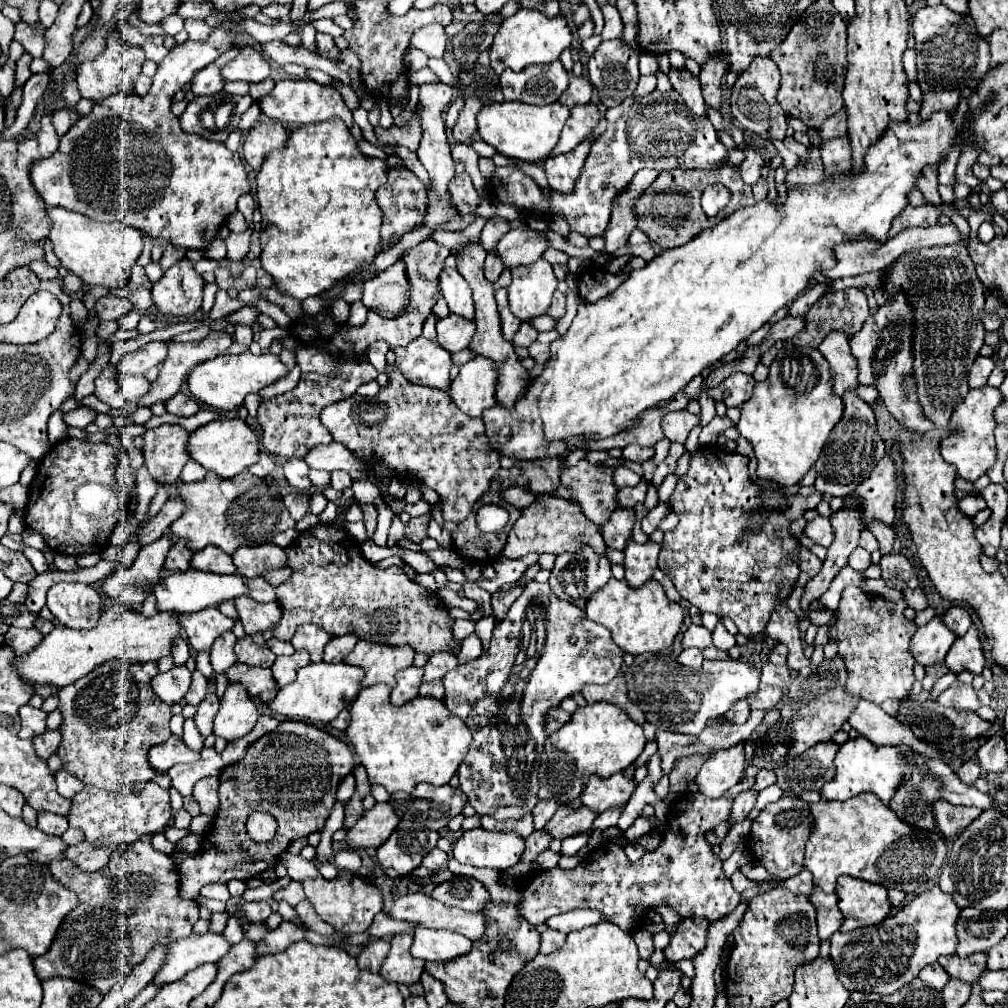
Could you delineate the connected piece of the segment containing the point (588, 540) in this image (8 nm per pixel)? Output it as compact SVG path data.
M540 494L536 502L522 510L522 516L516 520L508 534L508 542L504 546L506 558L522 558L530 552L550 552L550 554L562 554L562 552L576 552L584 544L592 546L598 554L606 554L606 544L602 540L600 528L584 518L584 512L580 510L578 502L568 502L564 498L556 498L550 494Z

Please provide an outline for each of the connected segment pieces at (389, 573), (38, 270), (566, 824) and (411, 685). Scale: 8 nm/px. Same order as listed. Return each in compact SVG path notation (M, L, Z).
M318 524L314 528L300 532L298 538L288 546L288 564L296 568L296 572L276 588L276 596L282 606L282 620L274 628L274 636L278 640L290 640L296 632L296 626L310 622L322 626L332 636L354 632L360 636L360 640L382 642L390 646L408 644L416 652L424 654L448 650L454 620L448 616L438 594L428 592L420 584L412 582L398 566L392 566L388 570L372 566L362 556L358 542L354 542L350 532L346 528L340 528L340 524Z
M44 260L42 262L32 262L30 264L30 270L40 278L40 280L54 280L58 276L58 270L48 266Z
M586 806L572 810L572 808L558 808L556 814L552 816L552 820L546 824L546 830L554 836L554 838L566 838L570 834L576 832L584 832L592 826L596 814L592 814L592 810L588 810Z
M410 666L410 668L400 670L400 674L396 674L398 684L392 688L390 702L394 706L402 706L408 700L416 698L418 696L418 688L422 684L422 676L424 676L424 670L422 668L416 668L416 666Z

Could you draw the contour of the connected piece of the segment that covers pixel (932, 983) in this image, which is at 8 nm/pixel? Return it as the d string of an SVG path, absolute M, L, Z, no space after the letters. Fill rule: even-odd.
M934 962L934 964L924 966L924 970L920 970L920 980L922 980L926 986L930 986L930 988L942 990L950 978L948 978L946 970L944 970L938 962Z

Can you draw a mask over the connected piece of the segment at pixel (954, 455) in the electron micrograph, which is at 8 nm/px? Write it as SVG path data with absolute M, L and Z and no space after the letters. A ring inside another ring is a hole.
M986 384L982 388L970 390L968 396L964 398L964 402L960 402L956 406L956 410L950 418L950 424L948 424L950 436L946 436L942 440L940 452L948 460L948 464L952 464L964 480L974 482L976 478L986 474L988 468L992 468L992 462L996 462L996 442L994 442L996 420L994 420L994 410L996 410L996 406L1000 406L1002 400L1004 398L1002 398L1000 390Z

